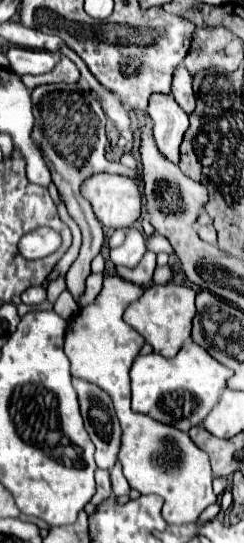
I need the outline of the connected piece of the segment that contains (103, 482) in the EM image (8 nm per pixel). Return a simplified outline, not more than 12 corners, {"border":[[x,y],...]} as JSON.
{"border":[[96,469],[96,493],[92,503],[98,505],[110,497],[110,473]]}

